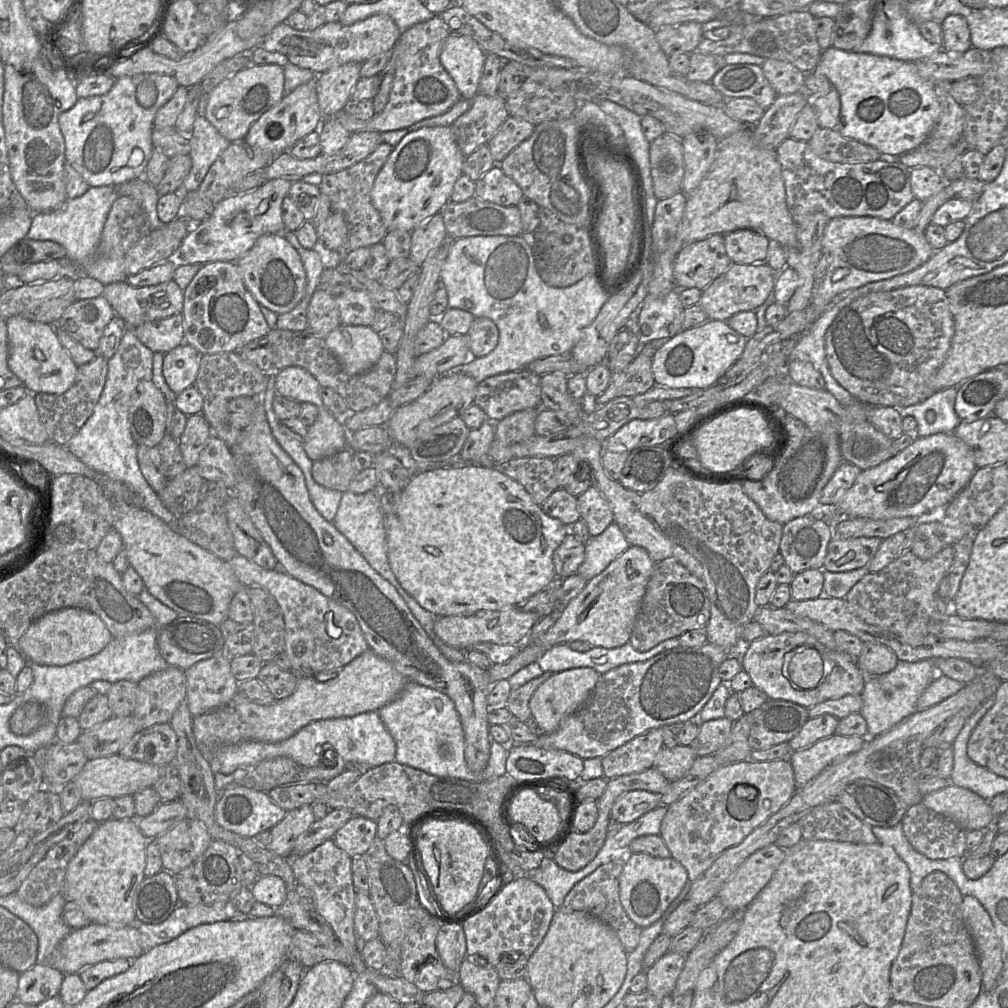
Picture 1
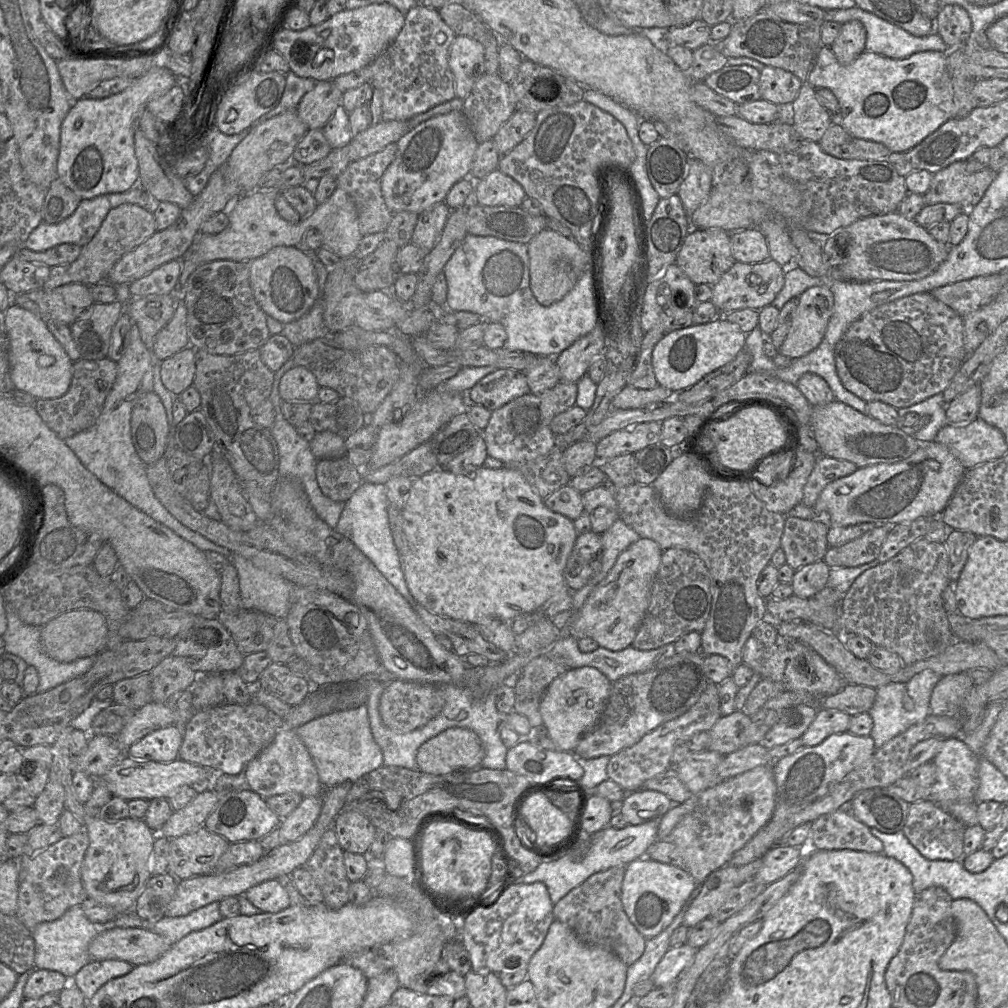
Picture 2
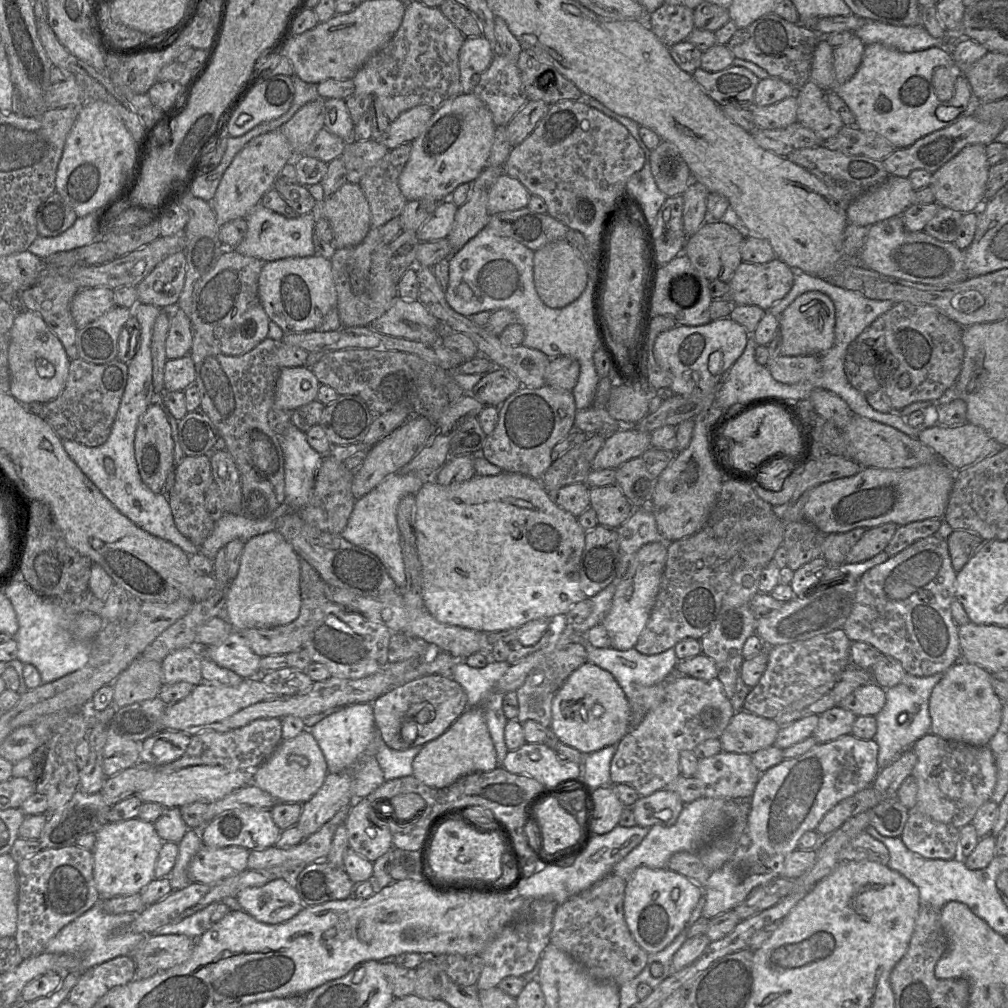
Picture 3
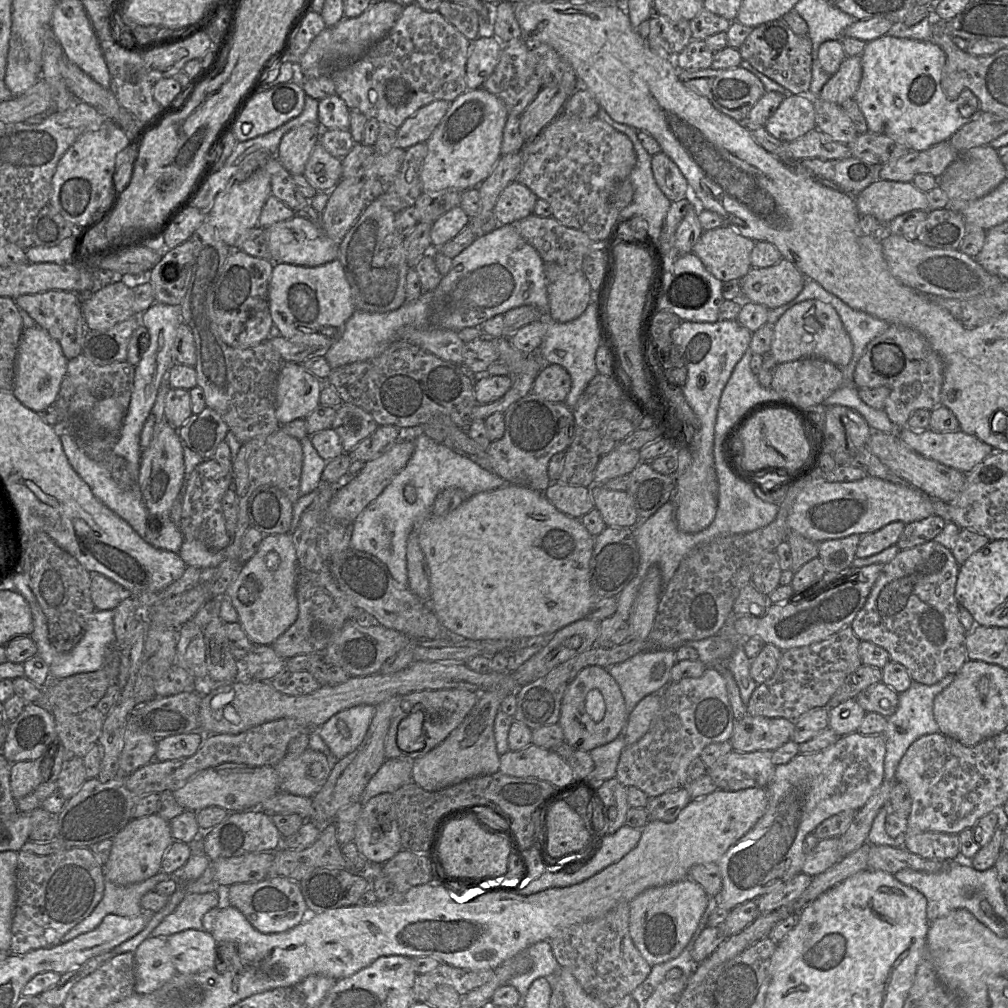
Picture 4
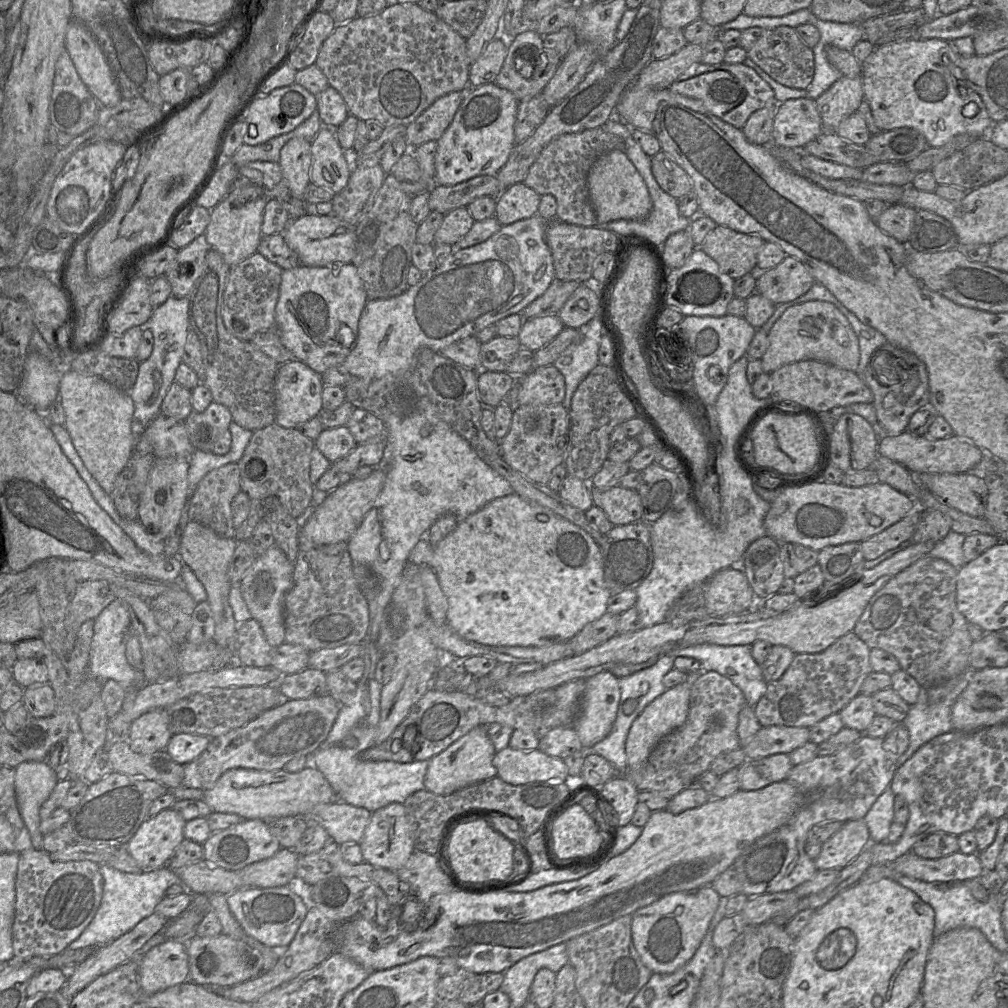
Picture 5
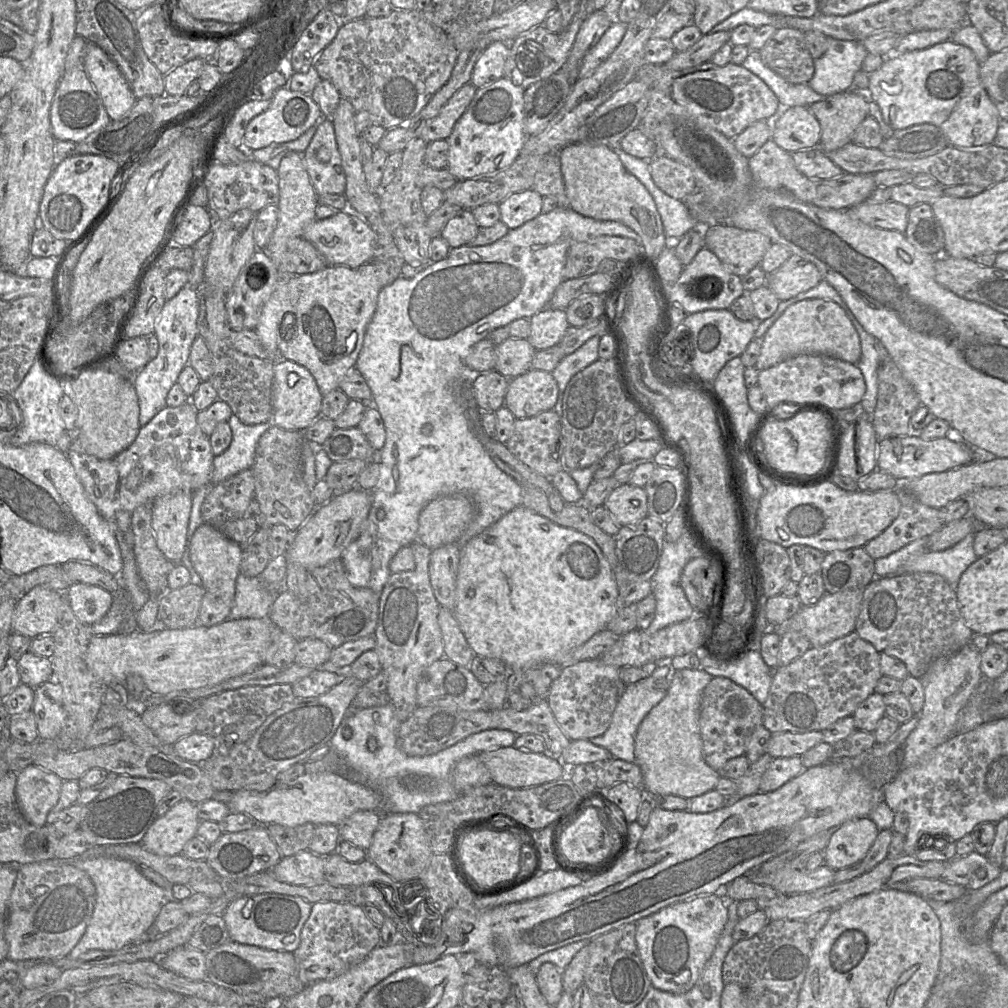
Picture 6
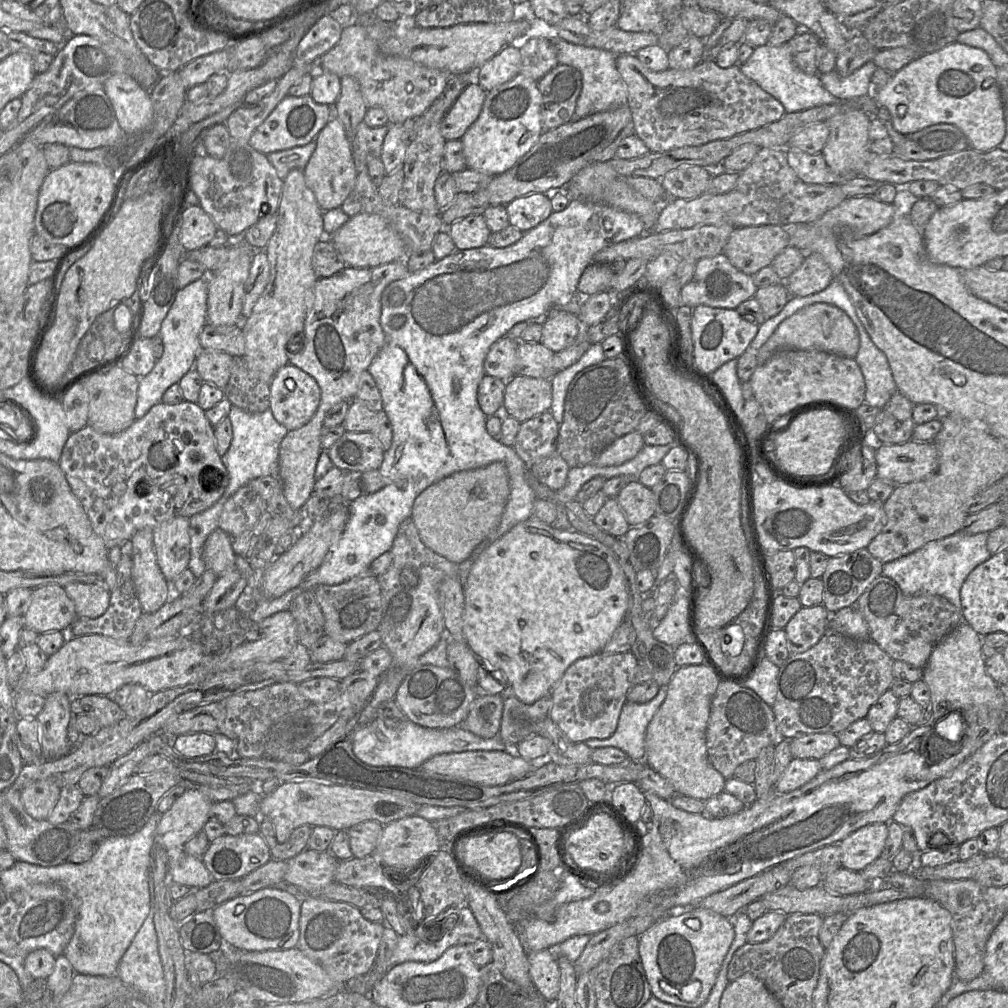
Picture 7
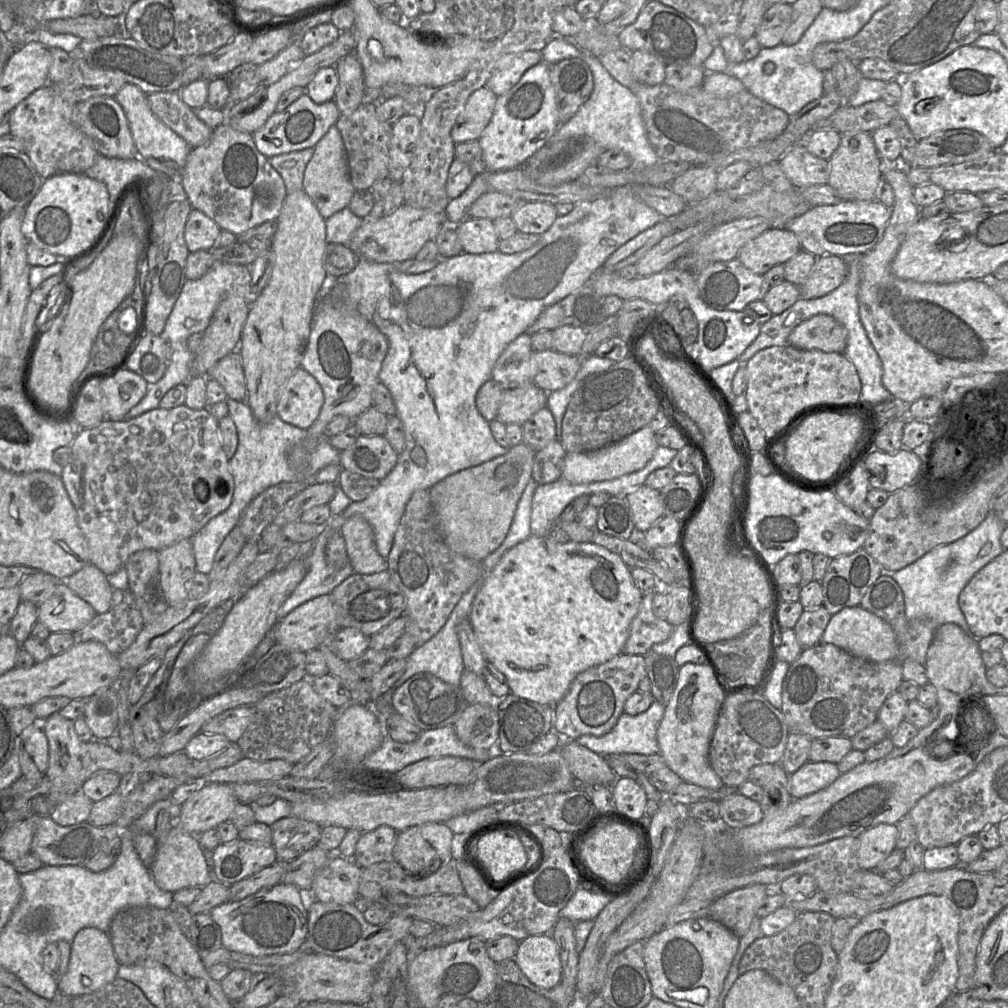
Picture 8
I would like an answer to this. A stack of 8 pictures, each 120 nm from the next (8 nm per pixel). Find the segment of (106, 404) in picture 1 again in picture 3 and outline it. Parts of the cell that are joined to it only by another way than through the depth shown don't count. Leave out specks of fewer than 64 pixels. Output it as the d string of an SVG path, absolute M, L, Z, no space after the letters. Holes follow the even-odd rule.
M142 303L133 308L133 316L141 327L140 346L135 356L125 363L128 366L127 383L107 441L98 447L88 447L68 439L62 439L62 444L70 458L120 513L151 535L170 541L192 555L200 548L177 529L167 494L152 492L142 481L135 458L136 429L141 416L153 403L151 340L155 320L161 311L154 305Z

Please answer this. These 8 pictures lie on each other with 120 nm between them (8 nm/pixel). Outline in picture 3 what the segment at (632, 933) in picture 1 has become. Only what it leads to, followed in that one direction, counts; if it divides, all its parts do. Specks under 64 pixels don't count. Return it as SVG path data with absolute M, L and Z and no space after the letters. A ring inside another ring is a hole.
M609 874L587 889L571 896L556 907L550 933L551 944L578 962L595 979L614 983L617 987L638 976L648 959L648 953L637 944L624 919L625 886L626 880Z

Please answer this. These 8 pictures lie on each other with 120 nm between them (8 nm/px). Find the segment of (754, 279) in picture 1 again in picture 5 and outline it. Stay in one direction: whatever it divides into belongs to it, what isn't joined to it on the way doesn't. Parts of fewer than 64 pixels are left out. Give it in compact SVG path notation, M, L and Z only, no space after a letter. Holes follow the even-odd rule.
M786 255L778 265L757 273L756 292L779 305L803 296L814 283L815 279L806 266Z

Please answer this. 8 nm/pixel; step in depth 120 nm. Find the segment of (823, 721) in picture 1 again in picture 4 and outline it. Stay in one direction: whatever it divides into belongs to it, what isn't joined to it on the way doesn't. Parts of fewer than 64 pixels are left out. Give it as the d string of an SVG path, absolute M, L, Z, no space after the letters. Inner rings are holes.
M849 699L834 708L828 709L828 713L828 728L833 730L839 737L844 737L858 732L867 712L855 699Z

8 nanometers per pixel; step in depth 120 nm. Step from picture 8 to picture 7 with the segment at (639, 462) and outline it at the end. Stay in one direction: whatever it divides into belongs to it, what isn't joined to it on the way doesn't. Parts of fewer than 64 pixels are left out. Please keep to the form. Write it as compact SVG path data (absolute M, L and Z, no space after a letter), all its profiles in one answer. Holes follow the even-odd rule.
M630 432L606 447L592 463L598 467L618 466L633 459L644 447L643 435Z

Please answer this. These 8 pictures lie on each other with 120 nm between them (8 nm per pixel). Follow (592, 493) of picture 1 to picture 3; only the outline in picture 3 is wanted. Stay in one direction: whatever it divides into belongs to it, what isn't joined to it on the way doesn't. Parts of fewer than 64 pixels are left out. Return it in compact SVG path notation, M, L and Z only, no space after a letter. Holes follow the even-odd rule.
M617 485L589 489L589 500L599 526L617 529L633 513L633 507Z

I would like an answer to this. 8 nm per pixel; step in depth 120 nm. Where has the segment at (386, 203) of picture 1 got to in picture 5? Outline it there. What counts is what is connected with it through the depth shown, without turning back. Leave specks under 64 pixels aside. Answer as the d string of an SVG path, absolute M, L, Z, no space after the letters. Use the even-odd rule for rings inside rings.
M494 83L468 88L448 128L437 140L435 155L435 185L453 186L481 175L496 175L507 162L515 147L514 124L519 101L508 90Z

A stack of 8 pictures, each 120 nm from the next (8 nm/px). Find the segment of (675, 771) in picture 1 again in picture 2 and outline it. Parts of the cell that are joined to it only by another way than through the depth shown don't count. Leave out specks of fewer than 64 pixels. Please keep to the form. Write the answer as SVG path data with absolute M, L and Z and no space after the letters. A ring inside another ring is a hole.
M690 751L683 761L673 766L687 788L698 794L723 781L717 773L722 759L723 755L715 751Z

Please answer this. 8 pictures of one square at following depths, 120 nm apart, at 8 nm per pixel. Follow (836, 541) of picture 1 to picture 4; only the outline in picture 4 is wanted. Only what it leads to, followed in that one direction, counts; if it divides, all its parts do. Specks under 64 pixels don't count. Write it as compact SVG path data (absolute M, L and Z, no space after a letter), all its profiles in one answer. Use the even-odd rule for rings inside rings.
M895 521L875 532L863 534L856 550L856 558L870 557L897 544L905 526L905 523Z

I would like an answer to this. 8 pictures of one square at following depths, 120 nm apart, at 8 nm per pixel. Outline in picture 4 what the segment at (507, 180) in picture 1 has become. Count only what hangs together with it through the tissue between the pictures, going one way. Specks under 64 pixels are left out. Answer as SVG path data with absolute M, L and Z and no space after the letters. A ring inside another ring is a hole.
M518 181L507 185L499 195L494 216L500 225L511 224L534 213L538 197Z

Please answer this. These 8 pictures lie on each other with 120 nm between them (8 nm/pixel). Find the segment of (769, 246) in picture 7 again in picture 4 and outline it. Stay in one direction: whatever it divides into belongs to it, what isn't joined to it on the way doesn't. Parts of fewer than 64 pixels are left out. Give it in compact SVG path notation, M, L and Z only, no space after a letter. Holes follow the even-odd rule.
M723 225L704 231L693 247L692 253L697 255L705 268L722 282L743 278L752 268L750 255L755 241L742 236L729 225Z

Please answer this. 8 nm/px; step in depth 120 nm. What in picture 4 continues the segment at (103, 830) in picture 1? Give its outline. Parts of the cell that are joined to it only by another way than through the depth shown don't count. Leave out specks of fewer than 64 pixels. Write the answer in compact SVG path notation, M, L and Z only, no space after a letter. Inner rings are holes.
M157 814L135 818L112 839L109 858L103 865L106 881L119 886L143 882L161 872L162 857L174 842L170 823Z

